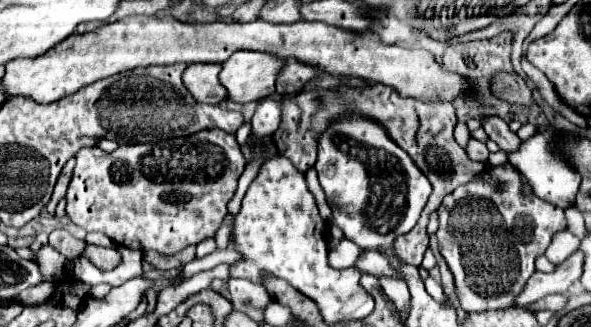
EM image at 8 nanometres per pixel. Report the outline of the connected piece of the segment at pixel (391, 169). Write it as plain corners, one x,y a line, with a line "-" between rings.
346,113
334,119
328,129
320,133
318,159
314,169
326,193
326,201
332,207
332,223
344,231
346,239
362,249
378,249
382,245
392,247
398,235
408,233
418,223
428,195
432,193
430,181
416,167
410,155
388,137
386,129
378,121
360,113

